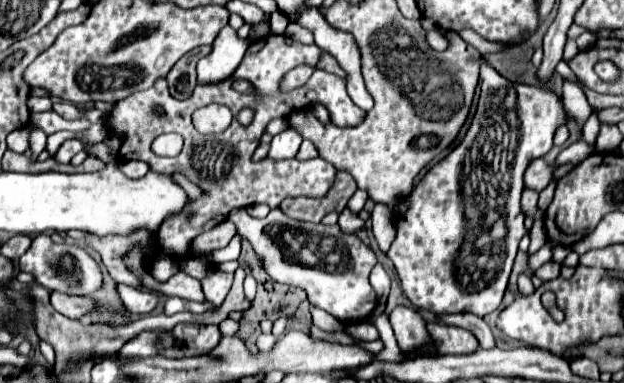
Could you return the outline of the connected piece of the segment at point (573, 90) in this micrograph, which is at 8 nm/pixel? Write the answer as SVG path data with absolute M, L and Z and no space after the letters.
M563 79L563 103L565 103L567 113L575 119L575 123L579 127L583 127L583 123L591 115L591 107L589 107L589 103L587 103L581 87L577 85L577 81Z

